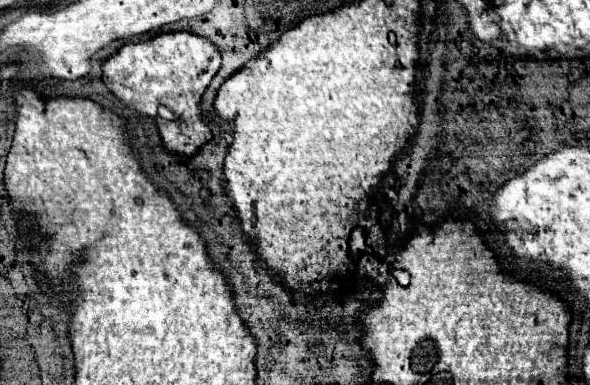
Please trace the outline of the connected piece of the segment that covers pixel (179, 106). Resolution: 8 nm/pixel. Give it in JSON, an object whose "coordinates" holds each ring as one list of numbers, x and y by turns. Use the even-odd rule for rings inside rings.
{"coordinates":[[176,31,158,35,148,43,124,45,104,63,104,83,128,107,156,119,168,151,178,155,192,155,202,145,212,141,212,131,202,121,200,101,220,65,222,53,210,39,188,31],[158,105,166,105,168,109,176,111,180,121,160,119,156,113]]}

